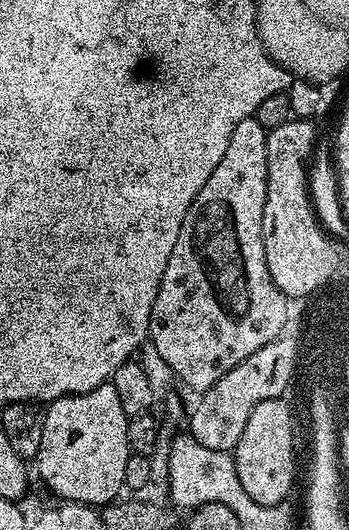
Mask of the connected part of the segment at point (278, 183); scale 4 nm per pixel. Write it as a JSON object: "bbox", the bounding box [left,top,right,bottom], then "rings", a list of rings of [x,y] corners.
{"bbox":[263,117,329,300],"rings":[[[295,117],[291,122],[267,132],[267,195],[263,209],[265,260],[277,288],[291,300],[295,300],[298,294],[311,294],[318,288],[321,278],[319,265],[322,262],[324,265],[329,254],[326,237],[314,238],[307,234],[307,217],[311,218],[313,211],[308,179],[303,176],[308,170],[303,166],[303,154],[313,149],[311,126],[308,119]]]}

